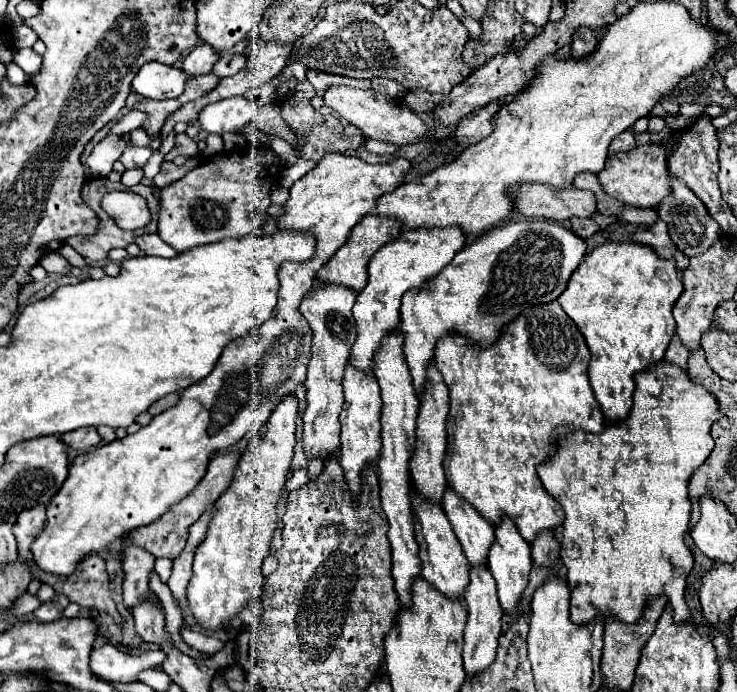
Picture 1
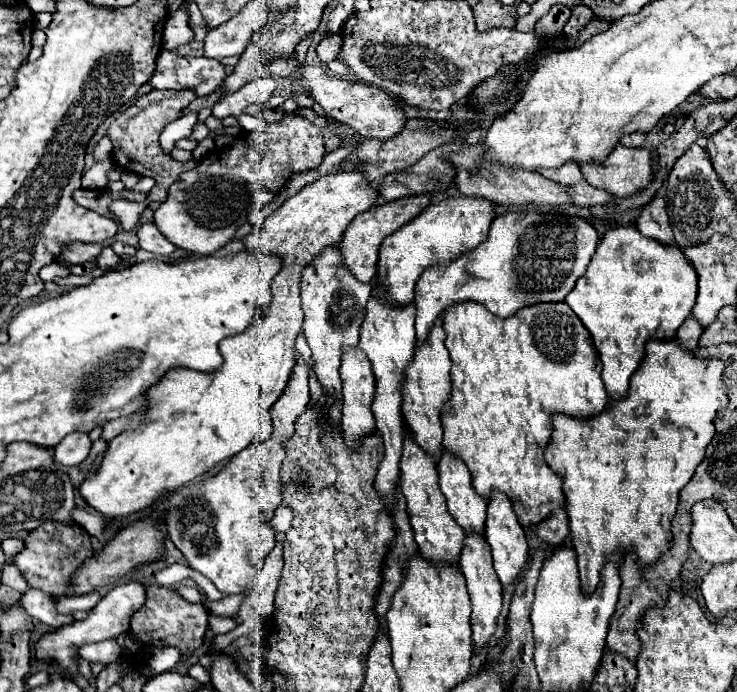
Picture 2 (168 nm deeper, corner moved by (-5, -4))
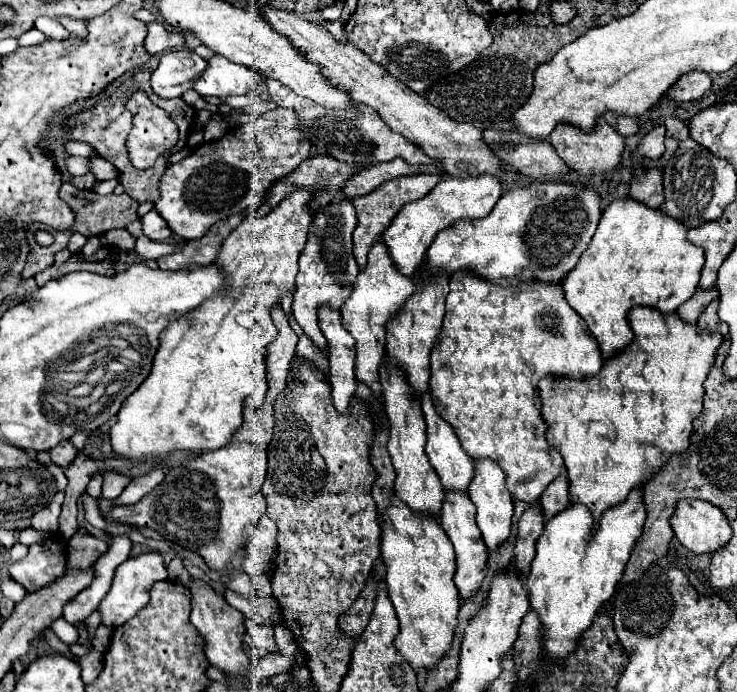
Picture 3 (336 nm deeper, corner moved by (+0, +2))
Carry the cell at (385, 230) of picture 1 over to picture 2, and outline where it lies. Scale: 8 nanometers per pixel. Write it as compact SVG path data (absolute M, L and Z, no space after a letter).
M420 194L420 196L412 196L412 198L380 202L376 208L356 216L356 220L352 220L352 224L346 228L346 232L342 236L342 242L340 242L340 254L344 258L344 266L350 270L350 274L354 278L358 278L360 282L372 282L374 276L376 276L378 248L380 248L382 240L386 236L394 234L396 230L400 230L410 220L414 220L430 202L432 200L430 200L428 194Z

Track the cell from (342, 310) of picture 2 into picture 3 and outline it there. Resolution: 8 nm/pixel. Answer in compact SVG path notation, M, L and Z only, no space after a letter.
M333 200L327 206L319 208L313 216L307 244L299 256L299 274L295 280L295 294L293 294L293 316L297 324L303 328L303 332L313 340L315 346L325 350L325 338L321 330L317 328L317 308L321 304L329 304L331 308L339 308L359 274L359 266L353 256L353 240L351 234L357 226L357 212L353 206L353 200Z

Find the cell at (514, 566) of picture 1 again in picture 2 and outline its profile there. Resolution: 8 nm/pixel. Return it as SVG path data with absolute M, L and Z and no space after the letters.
M502 492L496 496L492 496L492 500L488 502L488 520L486 520L486 534L484 534L486 542L492 548L492 558L494 558L494 570L502 582L502 586L508 586L512 582L518 580L522 568L528 562L528 542L526 542L526 534L524 528L518 524L516 514L512 510L512 502L508 500L508 496L504 496Z

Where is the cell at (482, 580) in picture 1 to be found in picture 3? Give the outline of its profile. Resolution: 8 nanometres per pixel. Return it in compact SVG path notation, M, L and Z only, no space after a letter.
M445 490L439 522L441 522L443 530L447 532L449 540L453 542L453 546L455 546L455 564L457 564L455 586L459 588L459 594L463 598L469 598L479 590L481 580L487 574L487 546L481 538L481 532L477 530L475 506L473 506L469 494L463 492L463 490Z

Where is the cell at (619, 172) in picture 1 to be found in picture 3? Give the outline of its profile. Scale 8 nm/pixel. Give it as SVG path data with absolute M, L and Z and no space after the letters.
M597 118L597 124L591 132L583 132L571 124L557 124L555 130L549 136L551 146L557 150L559 158L573 170L591 174L591 172L607 172L607 170L615 170L619 160L621 160L621 152L625 148L625 140L617 134L617 130L613 130L605 118Z

